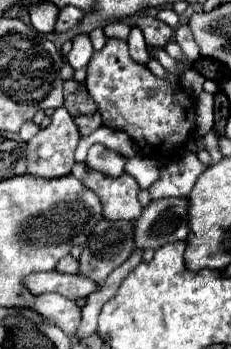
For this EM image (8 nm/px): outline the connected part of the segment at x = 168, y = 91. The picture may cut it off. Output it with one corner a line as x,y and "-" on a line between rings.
185,24
177,28
175,42
183,50
183,60
177,60
179,68
175,72
169,72
165,78
157,78
149,72
147,66
131,60
127,52
127,42
119,38
107,40
105,48
93,54
85,78
85,86
103,116
103,124
131,134
131,140
135,142
139,154
159,164
161,174
157,182
147,188
151,200
167,196
187,198
195,180
205,170
197,154
189,152
185,146
185,142
195,132
195,100
179,84
183,70
191,68
191,64
199,58
201,52
197,42
193,40
191,30

